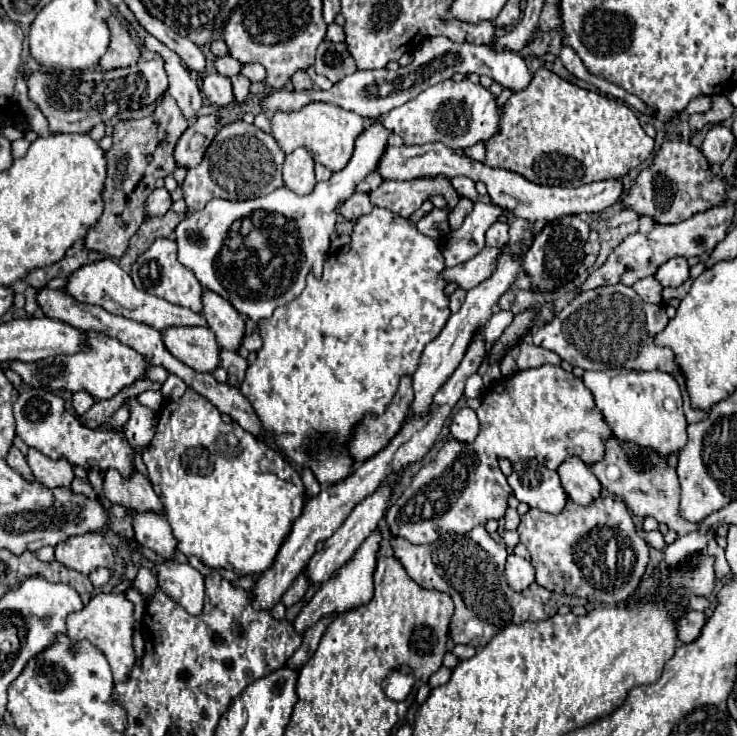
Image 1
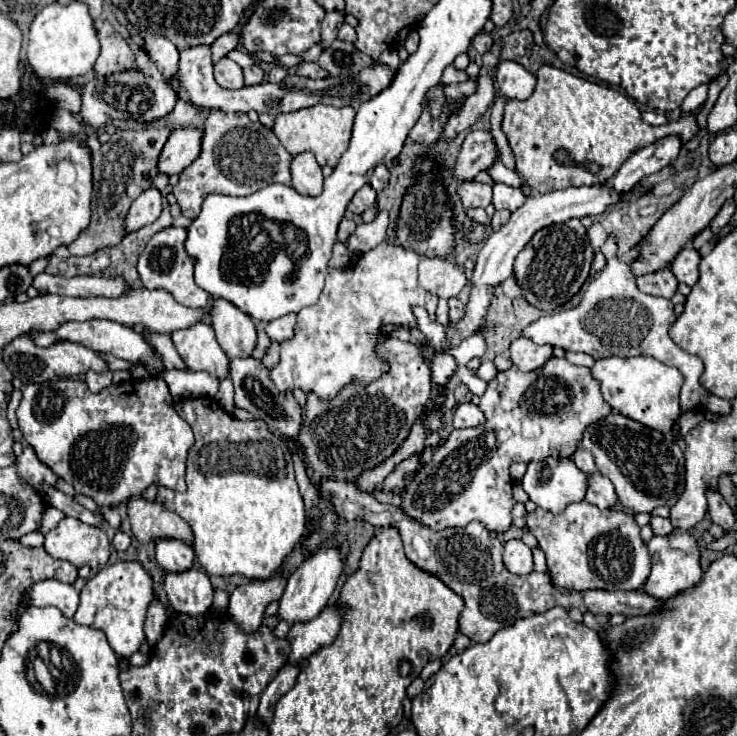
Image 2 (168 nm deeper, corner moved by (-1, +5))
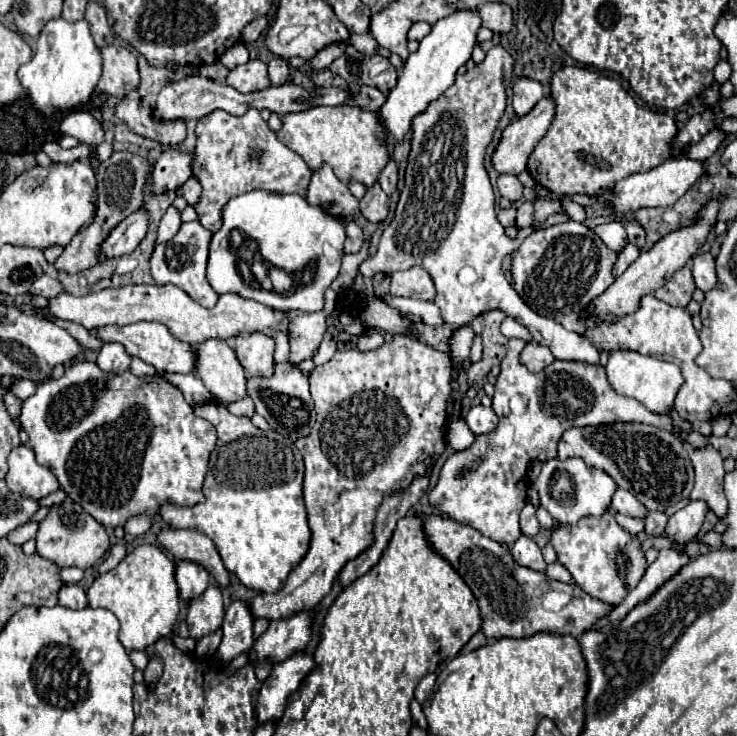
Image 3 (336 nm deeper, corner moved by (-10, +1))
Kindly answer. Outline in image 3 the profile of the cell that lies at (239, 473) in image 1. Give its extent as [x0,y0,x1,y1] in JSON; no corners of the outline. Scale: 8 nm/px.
[160,401,310,593]

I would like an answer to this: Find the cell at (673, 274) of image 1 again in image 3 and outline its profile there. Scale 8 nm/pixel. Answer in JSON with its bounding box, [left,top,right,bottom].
[694,253,718,291]

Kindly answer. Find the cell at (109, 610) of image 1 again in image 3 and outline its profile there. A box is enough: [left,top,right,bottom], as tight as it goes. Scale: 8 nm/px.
[88,545,180,651]

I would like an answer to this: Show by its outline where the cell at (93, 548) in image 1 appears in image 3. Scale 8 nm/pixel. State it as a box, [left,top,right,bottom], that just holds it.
[36,499,110,569]

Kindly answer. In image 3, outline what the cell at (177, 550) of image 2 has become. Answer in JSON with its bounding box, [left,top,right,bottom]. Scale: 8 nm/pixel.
[176,561,210,603]

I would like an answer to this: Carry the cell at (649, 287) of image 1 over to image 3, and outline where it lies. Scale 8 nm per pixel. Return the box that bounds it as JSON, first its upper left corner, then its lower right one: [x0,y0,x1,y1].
[654,263,696,307]

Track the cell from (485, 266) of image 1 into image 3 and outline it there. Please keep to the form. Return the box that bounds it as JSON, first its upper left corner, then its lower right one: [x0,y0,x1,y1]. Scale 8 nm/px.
[390,267,434,301]

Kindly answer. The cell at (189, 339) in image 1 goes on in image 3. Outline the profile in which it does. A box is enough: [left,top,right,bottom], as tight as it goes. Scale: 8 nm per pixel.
[196,339,246,403]

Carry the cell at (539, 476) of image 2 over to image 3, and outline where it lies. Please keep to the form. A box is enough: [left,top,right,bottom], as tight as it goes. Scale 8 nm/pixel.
[532,457,618,525]

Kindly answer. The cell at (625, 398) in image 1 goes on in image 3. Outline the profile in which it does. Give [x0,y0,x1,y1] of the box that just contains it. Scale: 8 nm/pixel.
[606,349,684,415]

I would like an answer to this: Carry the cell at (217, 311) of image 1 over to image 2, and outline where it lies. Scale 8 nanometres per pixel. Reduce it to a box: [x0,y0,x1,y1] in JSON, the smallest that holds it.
[211,299,257,359]

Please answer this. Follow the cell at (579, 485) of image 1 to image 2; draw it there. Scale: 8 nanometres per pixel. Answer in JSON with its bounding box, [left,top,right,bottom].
[585,475,617,509]

